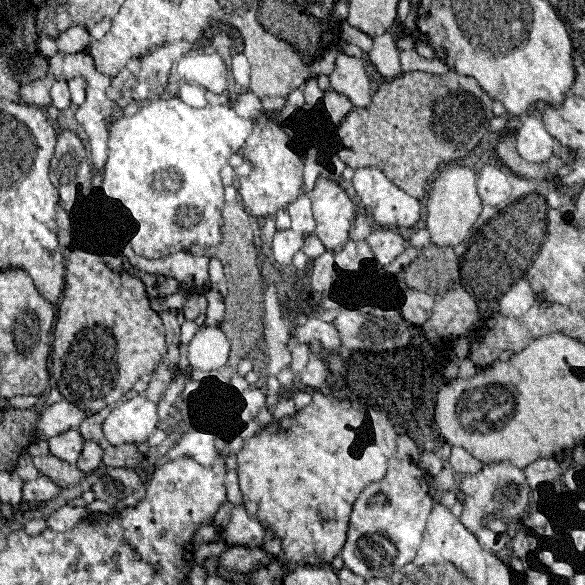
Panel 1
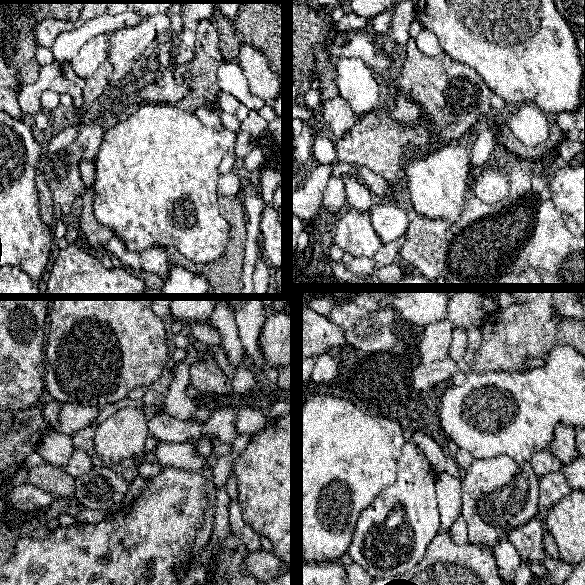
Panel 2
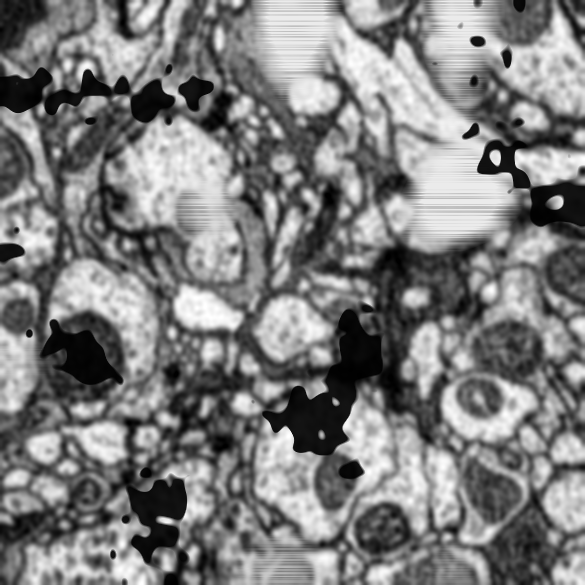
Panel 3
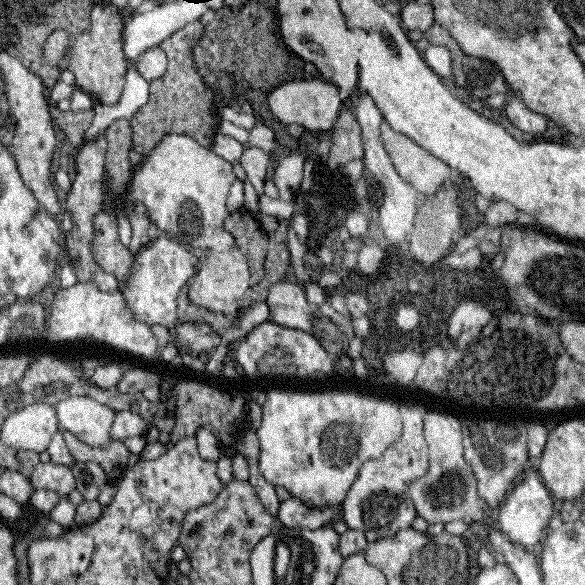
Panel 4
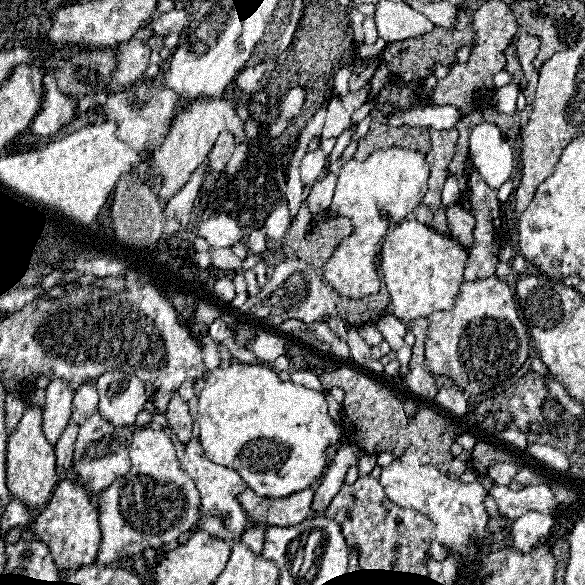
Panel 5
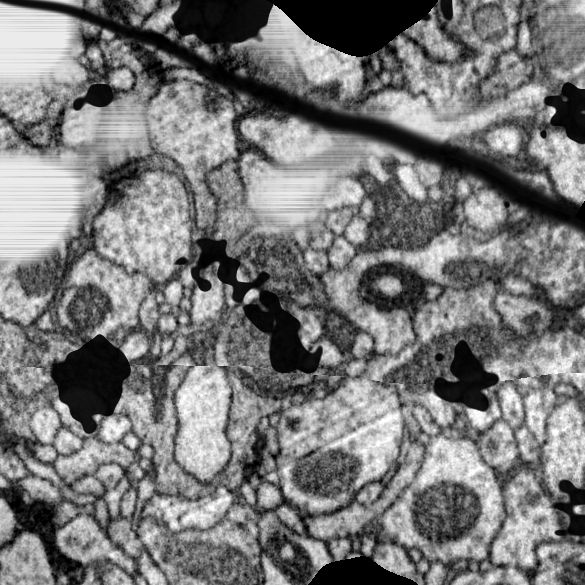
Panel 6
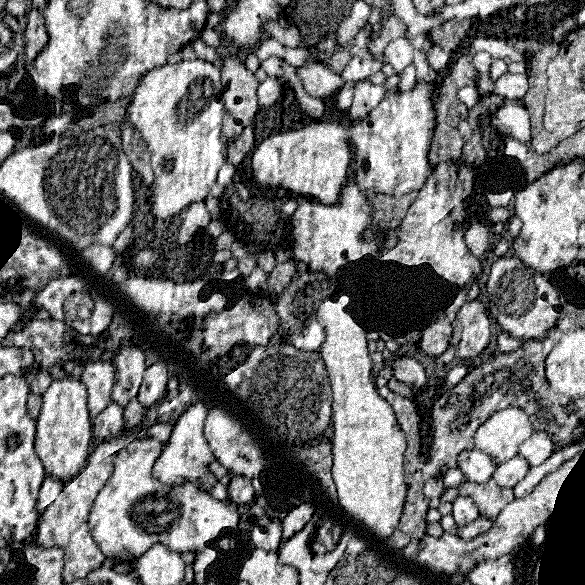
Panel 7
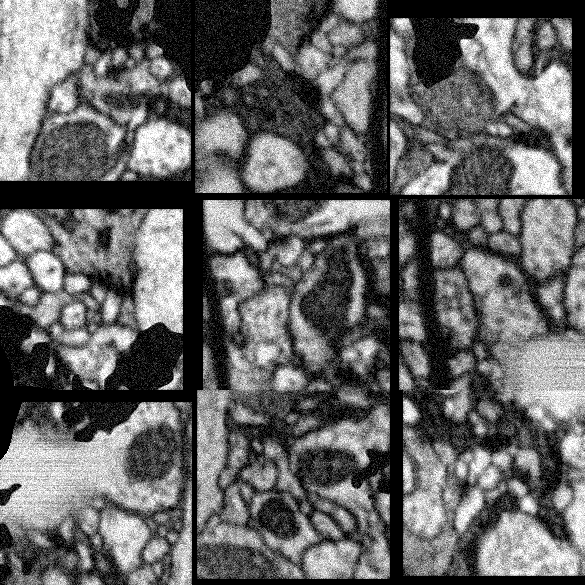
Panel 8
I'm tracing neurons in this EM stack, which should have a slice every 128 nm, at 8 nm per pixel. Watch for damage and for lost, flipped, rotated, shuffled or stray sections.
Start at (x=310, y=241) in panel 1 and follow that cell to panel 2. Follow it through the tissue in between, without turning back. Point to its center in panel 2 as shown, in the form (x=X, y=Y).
(x=355, y=235)

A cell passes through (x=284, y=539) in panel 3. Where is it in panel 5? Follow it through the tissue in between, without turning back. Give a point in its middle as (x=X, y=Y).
(x=287, y=512)

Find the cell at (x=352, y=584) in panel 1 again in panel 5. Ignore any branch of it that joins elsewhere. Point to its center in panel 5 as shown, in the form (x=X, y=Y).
(x=255, y=538)

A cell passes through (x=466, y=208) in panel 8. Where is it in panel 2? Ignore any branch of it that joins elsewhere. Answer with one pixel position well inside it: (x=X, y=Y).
(x=494, y=415)

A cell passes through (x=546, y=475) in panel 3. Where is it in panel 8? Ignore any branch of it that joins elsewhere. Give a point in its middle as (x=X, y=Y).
(x=504, y=244)

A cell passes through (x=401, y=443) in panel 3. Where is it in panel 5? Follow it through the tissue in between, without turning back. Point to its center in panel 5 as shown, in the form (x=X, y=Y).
(x=219, y=487)

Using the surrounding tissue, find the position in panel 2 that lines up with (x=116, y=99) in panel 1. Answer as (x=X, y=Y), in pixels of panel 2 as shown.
(x=104, y=102)

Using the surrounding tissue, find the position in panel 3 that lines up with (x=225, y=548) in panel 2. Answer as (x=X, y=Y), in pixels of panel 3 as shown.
(x=234, y=528)

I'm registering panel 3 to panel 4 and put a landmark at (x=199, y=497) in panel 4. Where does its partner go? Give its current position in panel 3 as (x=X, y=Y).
(x=197, y=510)

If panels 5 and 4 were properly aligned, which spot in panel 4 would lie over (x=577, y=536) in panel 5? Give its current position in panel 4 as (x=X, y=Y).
(x=18, y=550)

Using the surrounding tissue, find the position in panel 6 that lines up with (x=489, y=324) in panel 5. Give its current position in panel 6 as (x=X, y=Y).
(x=87, y=290)

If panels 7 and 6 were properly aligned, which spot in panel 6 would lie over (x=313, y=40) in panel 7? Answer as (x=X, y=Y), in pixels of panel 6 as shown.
(x=258, y=59)

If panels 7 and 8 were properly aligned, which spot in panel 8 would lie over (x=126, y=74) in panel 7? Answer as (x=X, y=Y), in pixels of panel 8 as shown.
(x=421, y=104)

